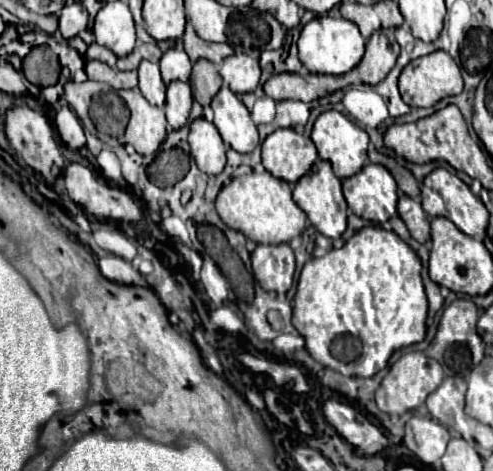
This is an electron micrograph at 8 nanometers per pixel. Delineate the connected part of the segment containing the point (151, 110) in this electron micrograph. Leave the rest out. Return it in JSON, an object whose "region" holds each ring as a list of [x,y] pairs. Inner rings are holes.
{"region":[[[138,88],[122,90],[122,100],[130,108],[130,122],[126,126],[124,142],[132,144],[142,156],[152,156],[166,138],[164,110],[152,106]]]}

